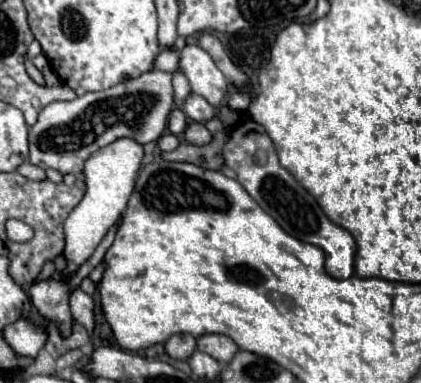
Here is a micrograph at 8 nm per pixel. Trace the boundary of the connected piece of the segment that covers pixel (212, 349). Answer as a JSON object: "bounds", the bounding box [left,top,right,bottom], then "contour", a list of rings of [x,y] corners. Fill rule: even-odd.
{"bounds":[196,333,238,363],"contour":[[[206,333],[206,335],[198,337],[196,343],[198,343],[198,351],[208,353],[210,357],[218,359],[220,363],[228,363],[234,357],[234,353],[238,351],[236,343],[228,335],[208,335]]]}

